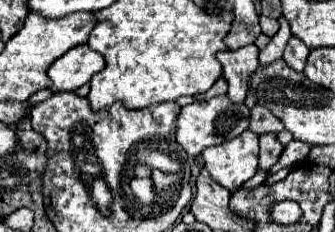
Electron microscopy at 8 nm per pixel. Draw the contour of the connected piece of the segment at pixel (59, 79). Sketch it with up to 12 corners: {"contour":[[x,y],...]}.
{"contour":[[88,45],[58,57],[50,91],[74,91],[104,69]]}

